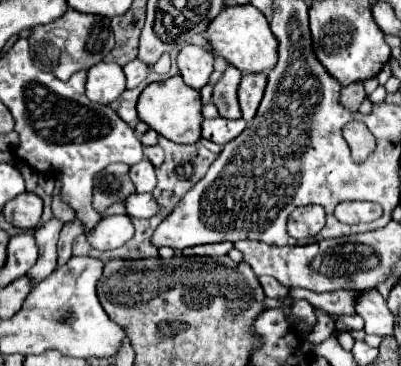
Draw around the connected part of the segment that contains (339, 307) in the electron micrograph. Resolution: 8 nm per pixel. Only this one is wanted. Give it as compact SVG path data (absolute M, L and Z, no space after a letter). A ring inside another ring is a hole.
M297 287L289 289L289 297L305 299L313 307L325 309L327 313L333 313L333 315L355 315L353 295L357 295L357 293L345 291L345 289L335 289L335 291L327 291L327 293L313 293L309 289L297 289Z

